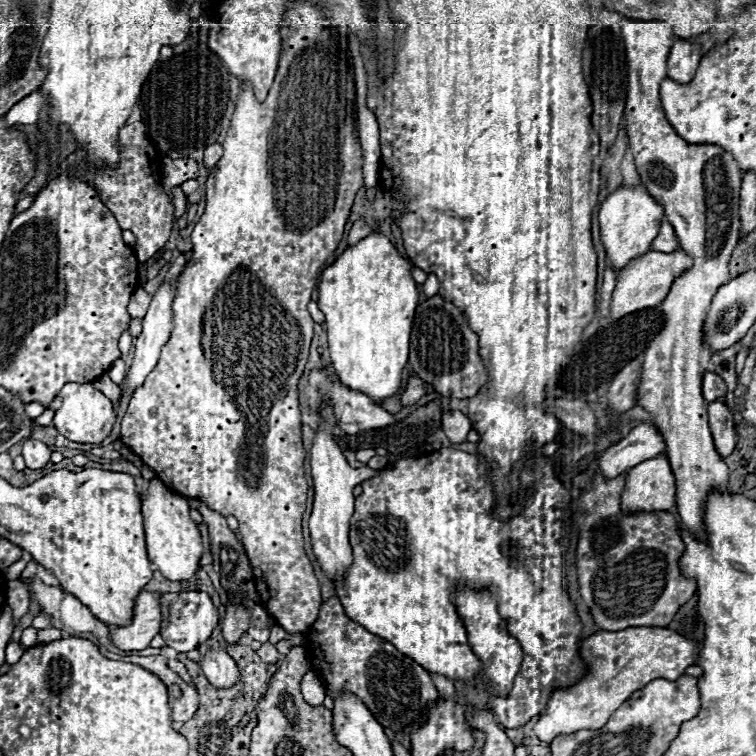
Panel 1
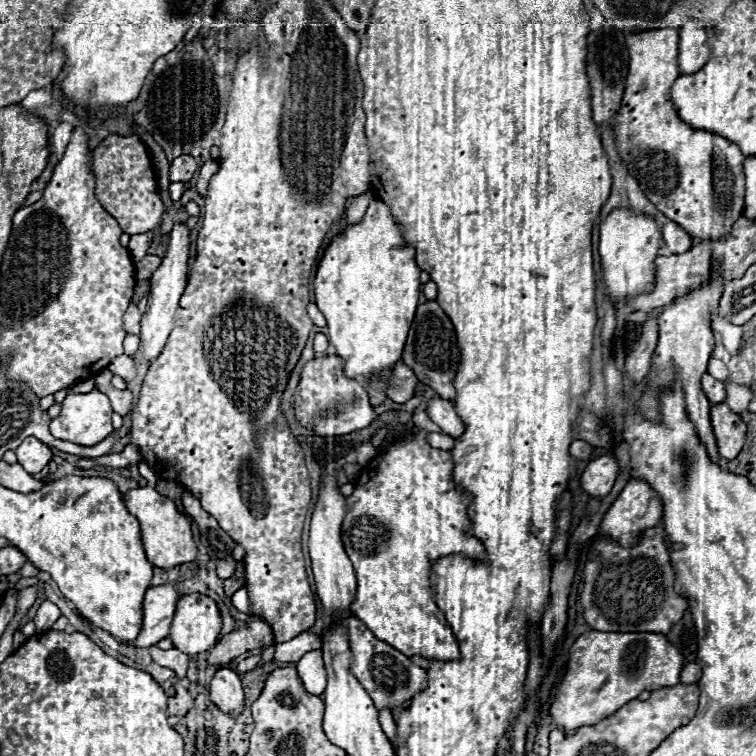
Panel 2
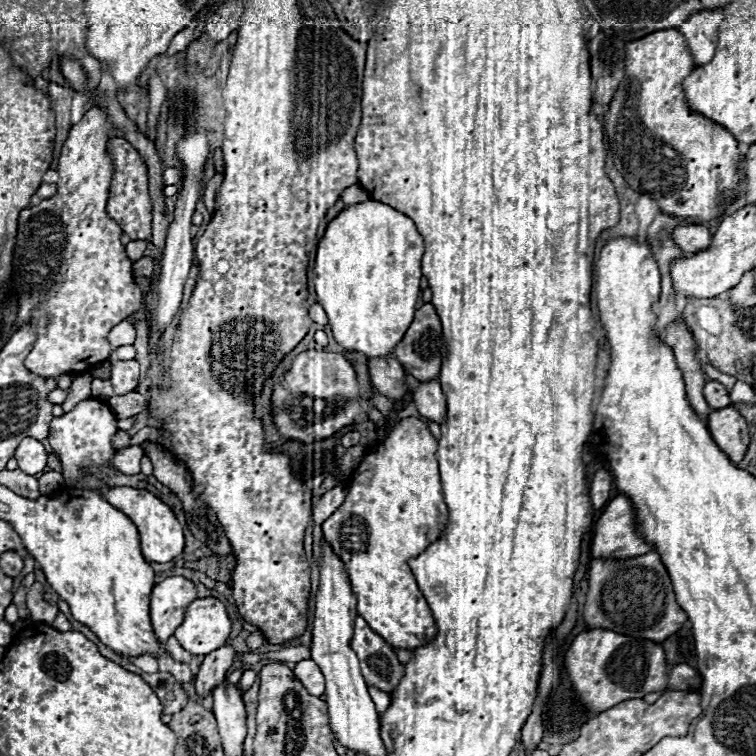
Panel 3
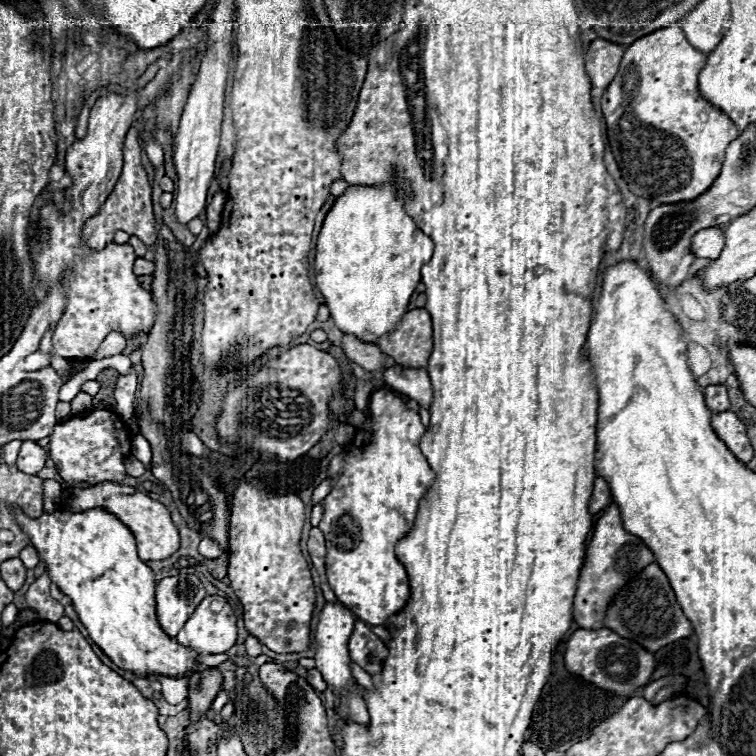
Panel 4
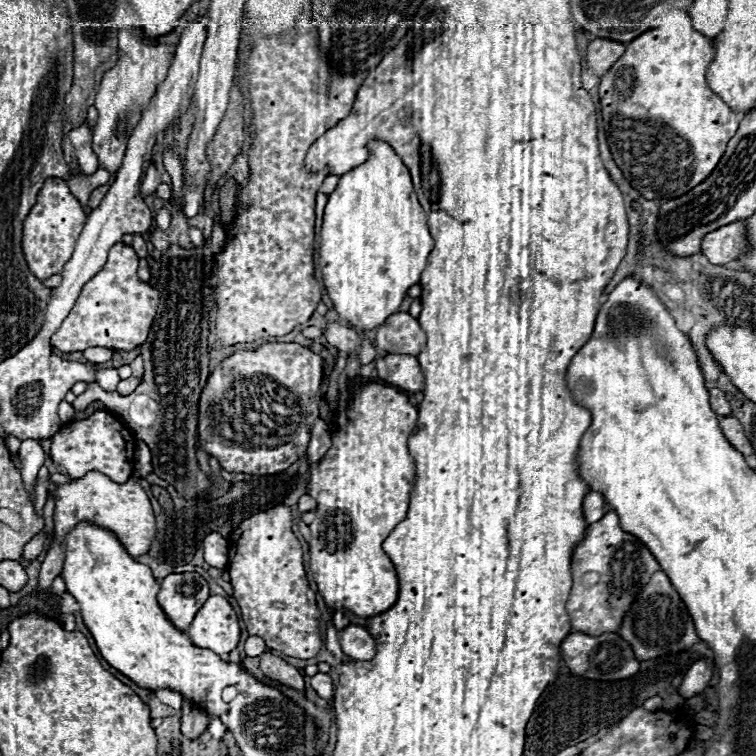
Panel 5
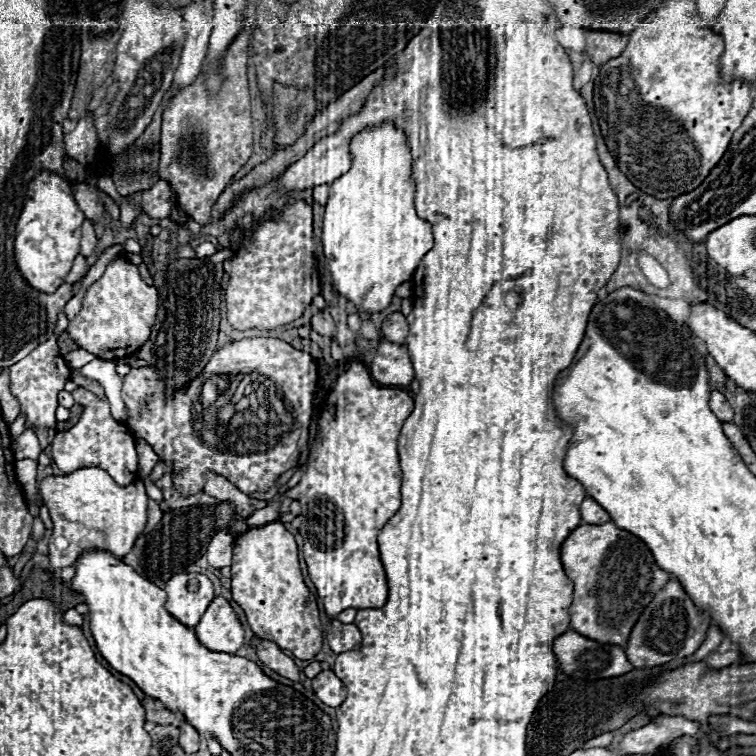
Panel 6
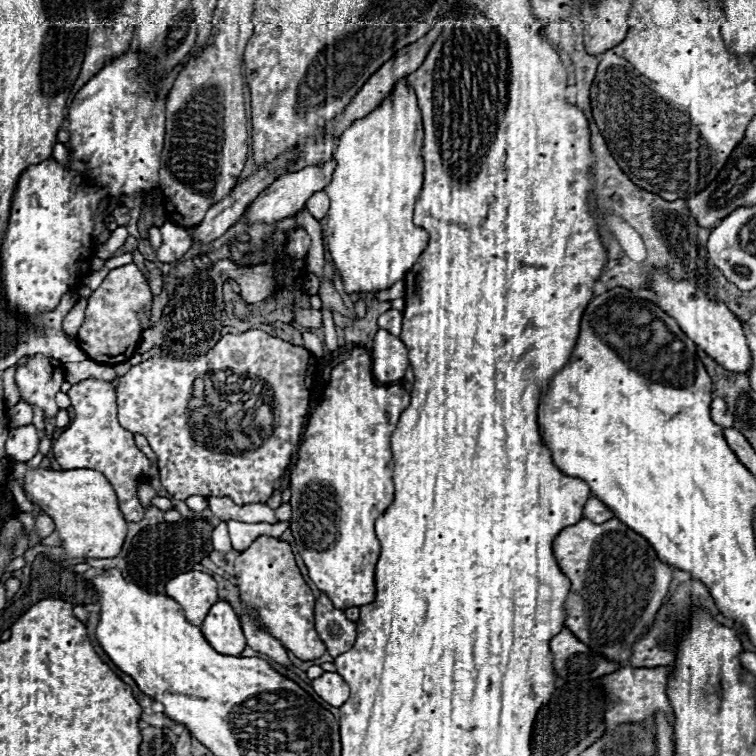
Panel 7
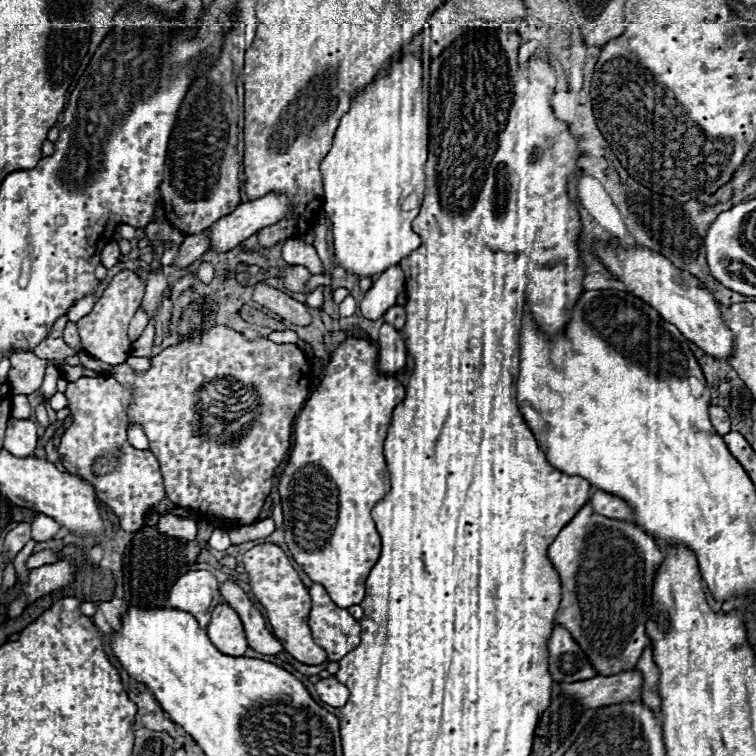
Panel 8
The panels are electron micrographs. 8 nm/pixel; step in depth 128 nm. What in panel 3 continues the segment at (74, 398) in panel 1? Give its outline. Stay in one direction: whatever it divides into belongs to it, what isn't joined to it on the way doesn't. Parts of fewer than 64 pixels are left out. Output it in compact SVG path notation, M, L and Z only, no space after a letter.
M86 398L86 400L78 402L70 412L64 412L62 416L54 418L50 422L48 440L50 440L54 454L60 458L60 462L64 466L64 478L68 482L76 482L84 472L90 472L86 468L92 468L92 466L110 468L110 460L116 452L112 448L110 440L116 432L118 432L116 416L108 408L108 404L98 398Z

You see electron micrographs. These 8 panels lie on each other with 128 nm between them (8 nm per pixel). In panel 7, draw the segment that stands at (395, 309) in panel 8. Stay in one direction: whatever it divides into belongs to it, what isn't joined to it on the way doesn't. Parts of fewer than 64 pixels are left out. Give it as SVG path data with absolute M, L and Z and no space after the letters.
M386 310L384 314L380 314L378 318L378 326L388 330L392 336L400 336L400 330L402 330L402 312L400 310Z

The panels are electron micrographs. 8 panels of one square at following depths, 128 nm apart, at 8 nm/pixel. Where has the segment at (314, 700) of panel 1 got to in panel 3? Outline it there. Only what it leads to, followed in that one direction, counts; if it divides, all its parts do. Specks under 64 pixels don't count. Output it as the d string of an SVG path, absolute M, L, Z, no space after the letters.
M314 660L298 662L296 668L294 668L294 674L298 676L298 680L304 684L304 688L312 696L322 696L324 694L324 674L320 672L320 668Z

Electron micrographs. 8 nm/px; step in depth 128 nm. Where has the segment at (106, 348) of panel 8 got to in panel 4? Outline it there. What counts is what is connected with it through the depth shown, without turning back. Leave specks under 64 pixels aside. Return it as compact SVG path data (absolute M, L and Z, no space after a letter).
M138 92L102 94L90 110L88 130L84 138L76 138L66 150L66 174L72 176L72 186L64 190L70 198L68 212L60 212L54 202L34 210L28 226L28 256L34 264L34 282L44 282L50 290L64 272L68 272L68 302L62 318L56 324L52 346L54 356L62 358L92 358L102 340L112 330L120 330L126 338L138 332L148 334L154 324L156 304L146 292L138 276L132 272L136 254L130 244L110 242L102 250L90 250L82 240L82 228L88 218L96 216L114 190L122 172L122 144L132 118L138 110Z

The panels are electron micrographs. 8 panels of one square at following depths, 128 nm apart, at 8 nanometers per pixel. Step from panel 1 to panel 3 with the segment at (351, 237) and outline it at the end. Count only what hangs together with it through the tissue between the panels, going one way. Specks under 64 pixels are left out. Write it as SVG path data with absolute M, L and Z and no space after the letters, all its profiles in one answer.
M354 184L354 186L350 186L350 188L346 188L344 192L342 192L342 196L340 196L342 200L344 200L344 204L346 206L352 206L352 204L360 204L360 200L364 202L364 200L368 200L370 196L368 196L368 192L360 186L360 184Z

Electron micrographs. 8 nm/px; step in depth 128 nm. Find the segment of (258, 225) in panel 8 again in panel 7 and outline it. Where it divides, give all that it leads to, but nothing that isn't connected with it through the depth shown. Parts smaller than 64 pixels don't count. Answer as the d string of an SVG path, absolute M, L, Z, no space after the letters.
M328 160L328 162L322 162L322 164L316 164L316 166L306 166L302 170L296 170L296 172L286 172L282 174L272 186L268 186L252 204L250 208L244 212L244 218L248 222L268 222L268 224L274 224L282 218L288 218L292 214L296 214L300 208L304 208L304 202L318 190L326 188L332 180L332 174L336 170L336 160Z

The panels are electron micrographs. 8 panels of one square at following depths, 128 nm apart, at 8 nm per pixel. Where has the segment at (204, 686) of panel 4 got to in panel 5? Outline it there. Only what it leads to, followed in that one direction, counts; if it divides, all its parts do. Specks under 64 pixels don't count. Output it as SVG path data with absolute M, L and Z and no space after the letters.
M184 700L184 706L182 706L182 732L184 732L184 736L198 738L208 728L208 722L210 722L210 716L206 710Z

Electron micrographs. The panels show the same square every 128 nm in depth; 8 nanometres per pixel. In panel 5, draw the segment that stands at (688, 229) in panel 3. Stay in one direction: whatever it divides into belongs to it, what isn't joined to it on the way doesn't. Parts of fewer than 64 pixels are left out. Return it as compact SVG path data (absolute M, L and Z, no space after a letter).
M740 220L726 224L724 228L716 228L702 238L702 254L712 264L734 262L746 250L748 246L744 238L744 224Z

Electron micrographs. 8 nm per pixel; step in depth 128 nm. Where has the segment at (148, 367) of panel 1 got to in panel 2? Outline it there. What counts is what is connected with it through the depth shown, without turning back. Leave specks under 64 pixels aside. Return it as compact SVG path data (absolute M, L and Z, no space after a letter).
M174 224L172 232L170 232L170 242L168 242L168 250L166 256L162 258L162 264L158 266L158 270L152 274L150 282L150 296L148 296L148 306L146 312L142 316L142 330L140 330L140 348L142 348L142 356L146 362L156 360L156 356L160 356L160 352L166 346L166 340L174 328L174 314L178 308L178 300L184 294L186 288L186 280L188 280L188 246L190 246L190 238L188 238L188 228L184 224Z

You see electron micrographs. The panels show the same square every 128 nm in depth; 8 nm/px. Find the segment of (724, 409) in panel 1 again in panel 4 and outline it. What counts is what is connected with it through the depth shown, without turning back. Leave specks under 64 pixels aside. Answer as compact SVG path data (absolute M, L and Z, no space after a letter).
M732 410L712 414L712 428L740 462L752 460L754 452L752 452L748 436L746 436L746 426Z

